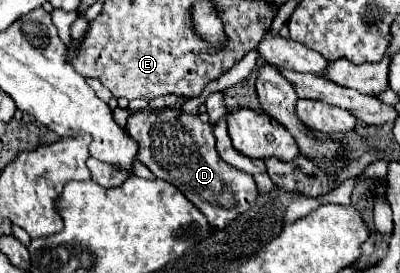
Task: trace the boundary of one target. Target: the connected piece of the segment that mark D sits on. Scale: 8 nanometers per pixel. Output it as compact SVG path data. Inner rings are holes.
M180 107L138 111L128 117L126 131L138 143L138 159L156 175L156 179L178 187L178 191L206 215L212 227L224 229L240 213L254 207L258 189L252 175L220 159L212 125L204 123L198 115L184 113Z

